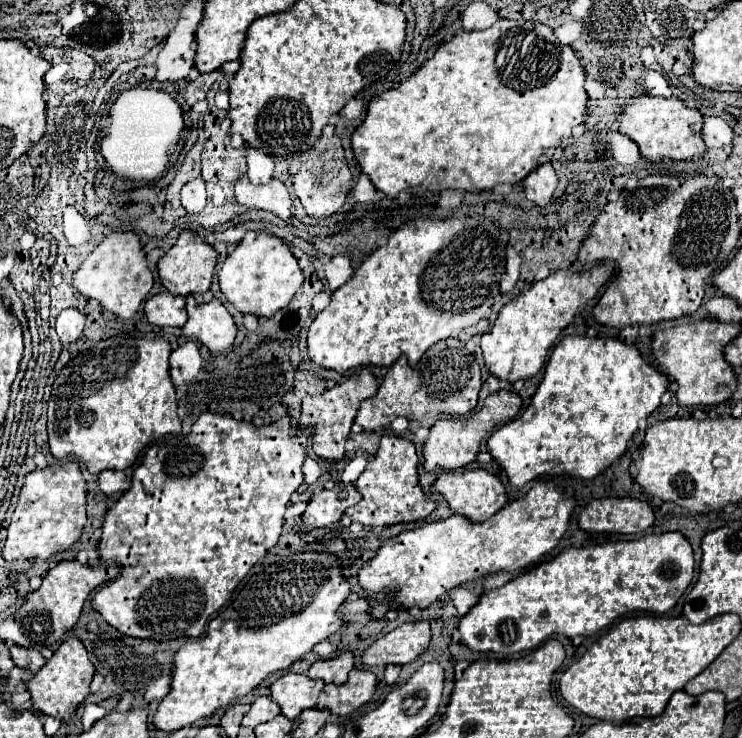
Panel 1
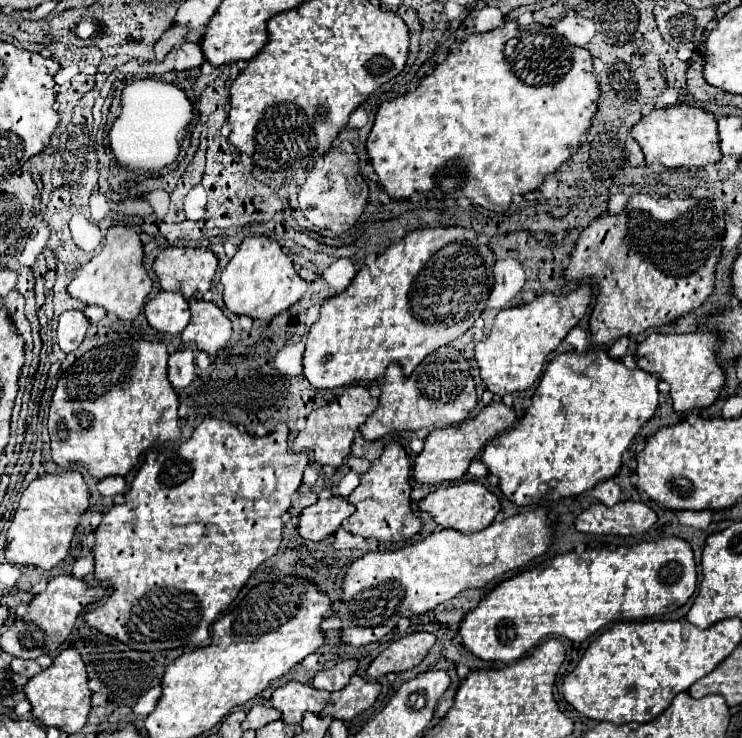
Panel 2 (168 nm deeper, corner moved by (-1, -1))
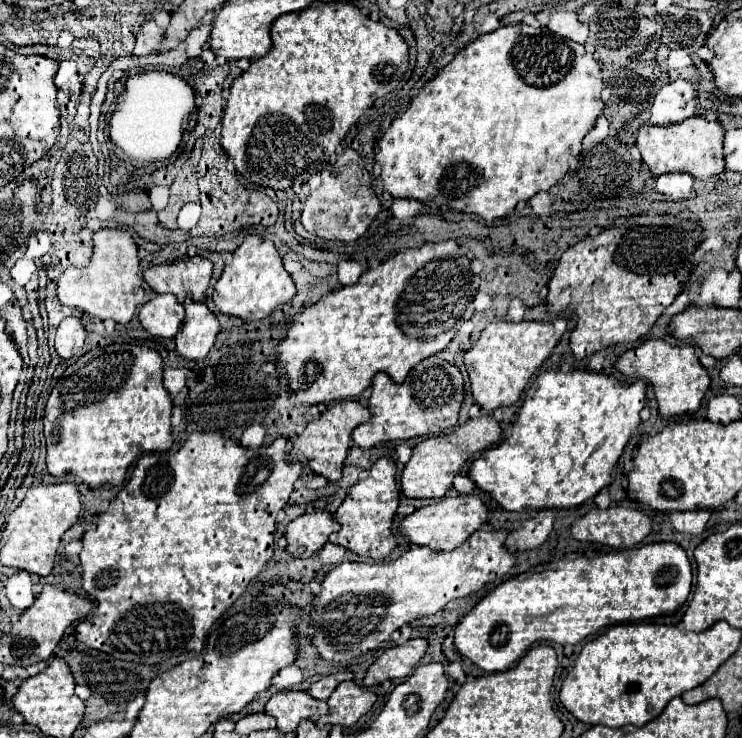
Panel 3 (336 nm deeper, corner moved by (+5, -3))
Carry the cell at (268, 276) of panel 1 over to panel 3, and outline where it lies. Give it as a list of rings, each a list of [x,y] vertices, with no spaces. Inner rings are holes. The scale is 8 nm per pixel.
[[[246,236],[232,256],[232,262],[224,268],[222,276],[214,286],[212,300],[220,312],[242,320],[262,320],[270,316],[278,306],[290,302],[296,294],[294,282],[284,270],[282,258],[276,252],[272,240],[264,240],[260,236]]]

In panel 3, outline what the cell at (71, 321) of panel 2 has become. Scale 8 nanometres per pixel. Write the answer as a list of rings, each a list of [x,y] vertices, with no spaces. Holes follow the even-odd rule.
[[[64,318],[56,330],[56,352],[68,360],[80,352],[84,346],[86,330],[80,318]]]

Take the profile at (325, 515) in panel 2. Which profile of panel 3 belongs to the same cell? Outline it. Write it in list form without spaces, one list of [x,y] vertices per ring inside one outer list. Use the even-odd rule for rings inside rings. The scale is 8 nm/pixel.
[[[308,510],[286,526],[286,550],[296,558],[308,558],[318,552],[332,532],[338,532],[340,524],[328,510]]]

